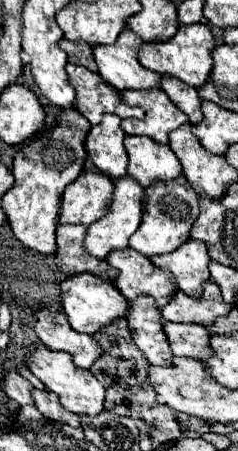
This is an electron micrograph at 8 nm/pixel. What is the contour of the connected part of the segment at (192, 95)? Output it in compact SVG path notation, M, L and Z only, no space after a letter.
M162 75L160 79L160 89L170 97L170 101L182 111L188 115L190 123L192 125L198 125L202 121L202 109L200 109L200 97L196 93L194 87L182 83L180 79L176 77L170 77L170 75Z

